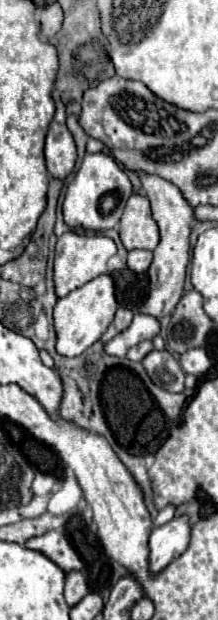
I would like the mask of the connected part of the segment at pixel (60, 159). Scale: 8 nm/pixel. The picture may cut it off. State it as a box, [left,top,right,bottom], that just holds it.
[45,94,77,178]

